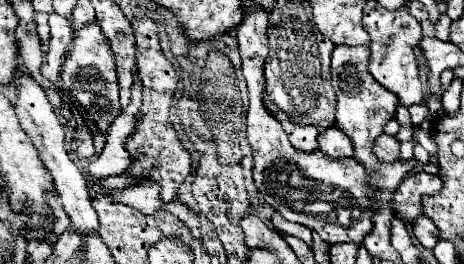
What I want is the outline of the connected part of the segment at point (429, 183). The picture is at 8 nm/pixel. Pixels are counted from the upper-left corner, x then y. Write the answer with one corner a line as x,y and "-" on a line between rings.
412,172
406,176
398,190
394,192
394,198
390,202
394,216
404,218
406,222
412,222
422,214
422,198
424,196
434,196
444,188
440,176
432,176
426,172

